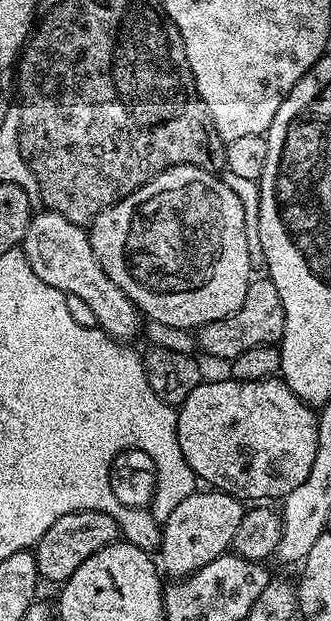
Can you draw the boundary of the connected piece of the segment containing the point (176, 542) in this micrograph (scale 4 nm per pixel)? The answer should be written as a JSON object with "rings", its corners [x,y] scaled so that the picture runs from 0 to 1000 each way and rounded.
{"rings":[[[592,789],[577,800],[538,810],[511,834],[486,844],[492,865],[480,874],[474,902],[489,919],[502,926],[508,921],[508,929],[550,931],[580,928],[607,918],[607,911],[631,911],[644,899],[677,894],[698,882],[737,823],[737,807],[689,792],[647,789]]]}

